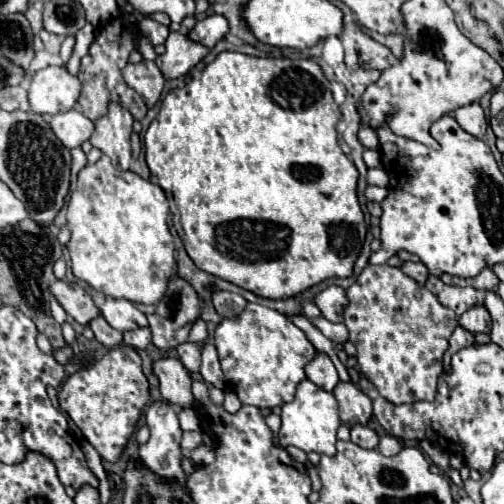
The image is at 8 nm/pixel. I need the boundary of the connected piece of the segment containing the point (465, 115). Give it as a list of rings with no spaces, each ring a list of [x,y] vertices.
[[[479,102],[455,110],[453,116],[455,116],[457,124],[459,124],[465,132],[469,132],[471,136],[477,136],[477,138],[483,138],[483,136],[485,136],[487,120],[485,120],[485,114],[483,114]]]

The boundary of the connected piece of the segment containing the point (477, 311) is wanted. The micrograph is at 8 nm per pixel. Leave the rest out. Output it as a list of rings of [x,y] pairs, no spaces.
[[[479,304],[479,306],[471,308],[471,310],[467,310],[463,316],[459,316],[459,326],[465,328],[467,332],[473,332],[473,334],[479,334],[479,332],[489,334],[491,332],[491,316]]]

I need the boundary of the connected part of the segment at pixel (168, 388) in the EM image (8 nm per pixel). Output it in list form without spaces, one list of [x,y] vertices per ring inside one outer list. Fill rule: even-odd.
[[[161,358],[153,362],[153,372],[161,382],[163,400],[181,408],[193,406],[191,376],[177,358]]]

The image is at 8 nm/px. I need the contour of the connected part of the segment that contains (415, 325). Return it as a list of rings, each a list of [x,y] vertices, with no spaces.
[[[367,266],[355,280],[359,290],[347,290],[349,304],[343,308],[349,340],[357,346],[357,362],[363,376],[367,376],[379,394],[391,404],[413,404],[417,400],[433,400],[437,392],[437,380],[443,374],[443,354],[449,346],[449,336],[457,326],[457,316],[451,308],[445,308],[429,290],[423,294],[413,278],[405,276],[401,268],[393,266]]]

